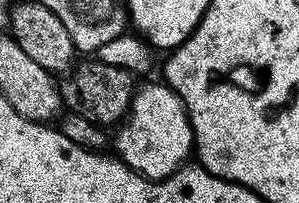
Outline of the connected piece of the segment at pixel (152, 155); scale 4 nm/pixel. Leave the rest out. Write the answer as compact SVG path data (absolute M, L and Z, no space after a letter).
M164 82L145 84L142 88L140 85L134 91L129 111L117 130L116 155L132 172L148 180L165 180L172 176L194 151L193 127L185 104Z

